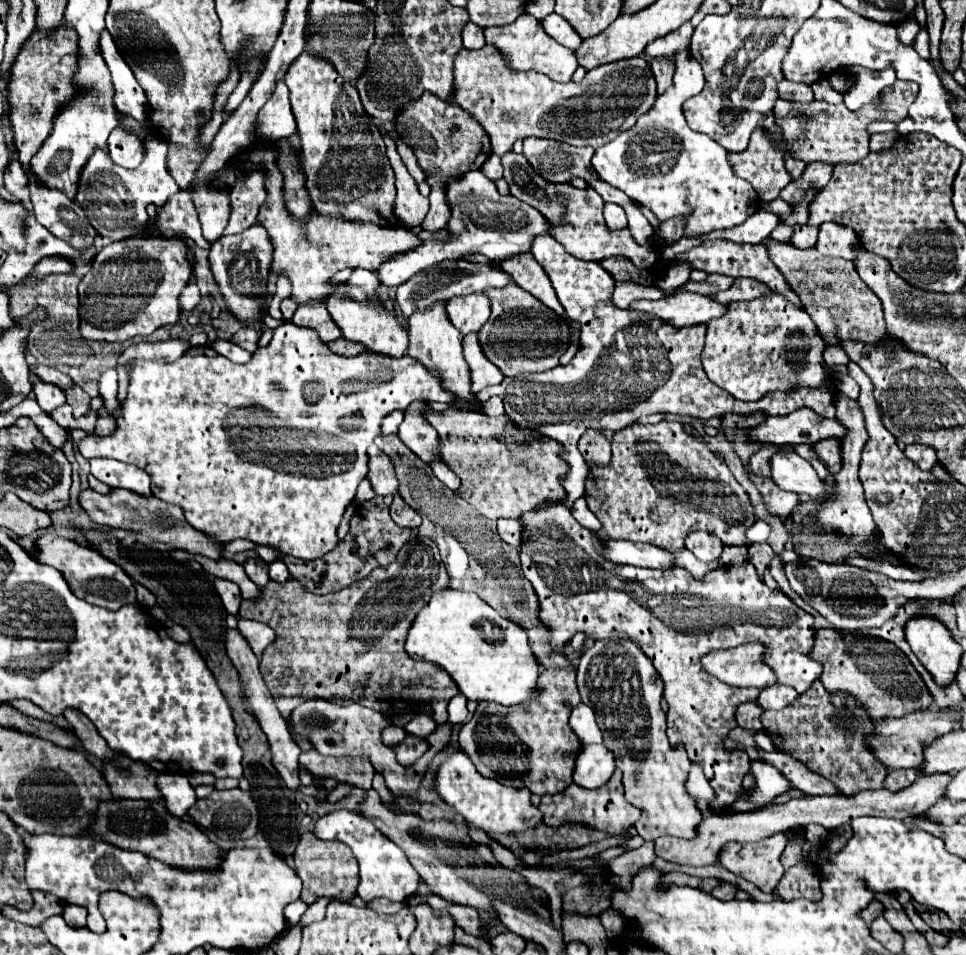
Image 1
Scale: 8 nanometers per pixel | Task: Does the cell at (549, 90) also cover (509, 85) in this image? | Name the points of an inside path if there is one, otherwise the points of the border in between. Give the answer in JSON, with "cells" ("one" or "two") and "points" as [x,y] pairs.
{"cells":"one","points":[[529,86]]}

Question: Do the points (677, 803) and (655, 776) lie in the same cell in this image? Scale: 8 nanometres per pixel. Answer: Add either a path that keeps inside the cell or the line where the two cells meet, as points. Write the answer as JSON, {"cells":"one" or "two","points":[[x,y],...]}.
{"cells":"one","points":[[678,801]]}

